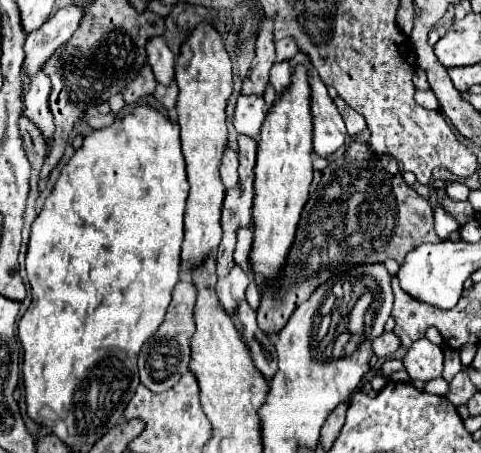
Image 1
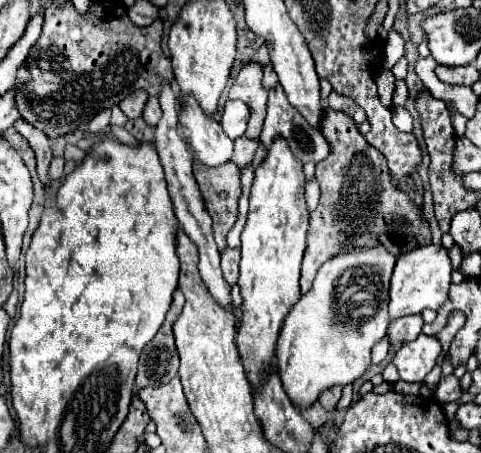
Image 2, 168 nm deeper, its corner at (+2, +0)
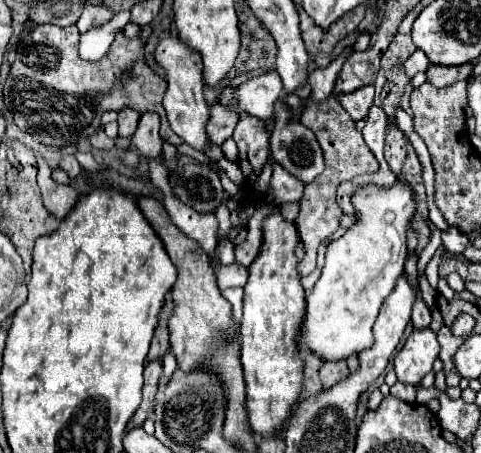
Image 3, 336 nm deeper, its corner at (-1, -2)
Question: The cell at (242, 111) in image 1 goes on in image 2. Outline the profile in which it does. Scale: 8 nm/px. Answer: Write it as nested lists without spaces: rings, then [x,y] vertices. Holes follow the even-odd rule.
[[[226,101],[224,113],[222,113],[222,127],[224,133],[230,139],[242,137],[246,133],[246,123],[250,117],[250,109],[246,107],[246,103],[238,103],[238,101]]]

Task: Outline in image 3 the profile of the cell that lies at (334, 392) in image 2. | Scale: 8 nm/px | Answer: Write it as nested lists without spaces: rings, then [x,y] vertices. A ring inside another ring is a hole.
[[[323,361],[321,371],[319,371],[325,389],[329,389],[329,387],[333,387],[337,381],[345,379],[347,373],[349,373],[347,361]]]

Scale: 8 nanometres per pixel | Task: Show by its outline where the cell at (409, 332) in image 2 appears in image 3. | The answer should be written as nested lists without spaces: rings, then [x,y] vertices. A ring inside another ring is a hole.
[[[409,277],[409,279],[411,279],[413,289],[415,289],[415,293],[417,293],[417,301],[413,303],[411,321],[413,321],[413,327],[425,329],[425,327],[429,327],[429,323],[431,323],[431,309],[427,307],[427,303],[425,303],[423,297],[421,297],[421,291],[417,289],[417,279],[415,279],[415,277]]]

